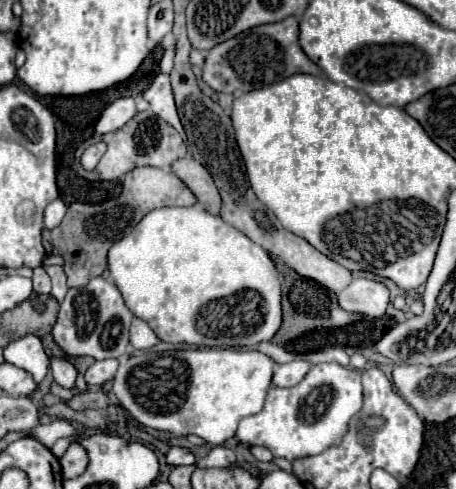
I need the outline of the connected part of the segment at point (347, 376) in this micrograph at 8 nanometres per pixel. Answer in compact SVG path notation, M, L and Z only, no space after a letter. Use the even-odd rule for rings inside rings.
M321 363L315 365L295 387L271 387L263 411L241 419L237 439L249 447L267 447L273 457L285 457L289 461L317 455L341 441L343 433L347 431L349 419L361 409L361 405L361 373L337 363Z

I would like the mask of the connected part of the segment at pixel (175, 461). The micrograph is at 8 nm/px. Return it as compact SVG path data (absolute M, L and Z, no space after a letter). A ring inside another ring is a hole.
M171 447L171 451L167 453L167 463L169 465L191 465L195 463L195 453L187 447Z

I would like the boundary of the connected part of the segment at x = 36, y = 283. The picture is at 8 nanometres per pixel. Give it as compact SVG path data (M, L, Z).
M35 267L31 279L33 279L33 289L37 293L51 293L51 277L43 267Z

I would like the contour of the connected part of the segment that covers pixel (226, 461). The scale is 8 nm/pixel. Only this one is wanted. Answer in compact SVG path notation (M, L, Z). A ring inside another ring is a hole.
M213 447L209 455L197 459L197 467L229 467L235 463L235 453L227 447Z

